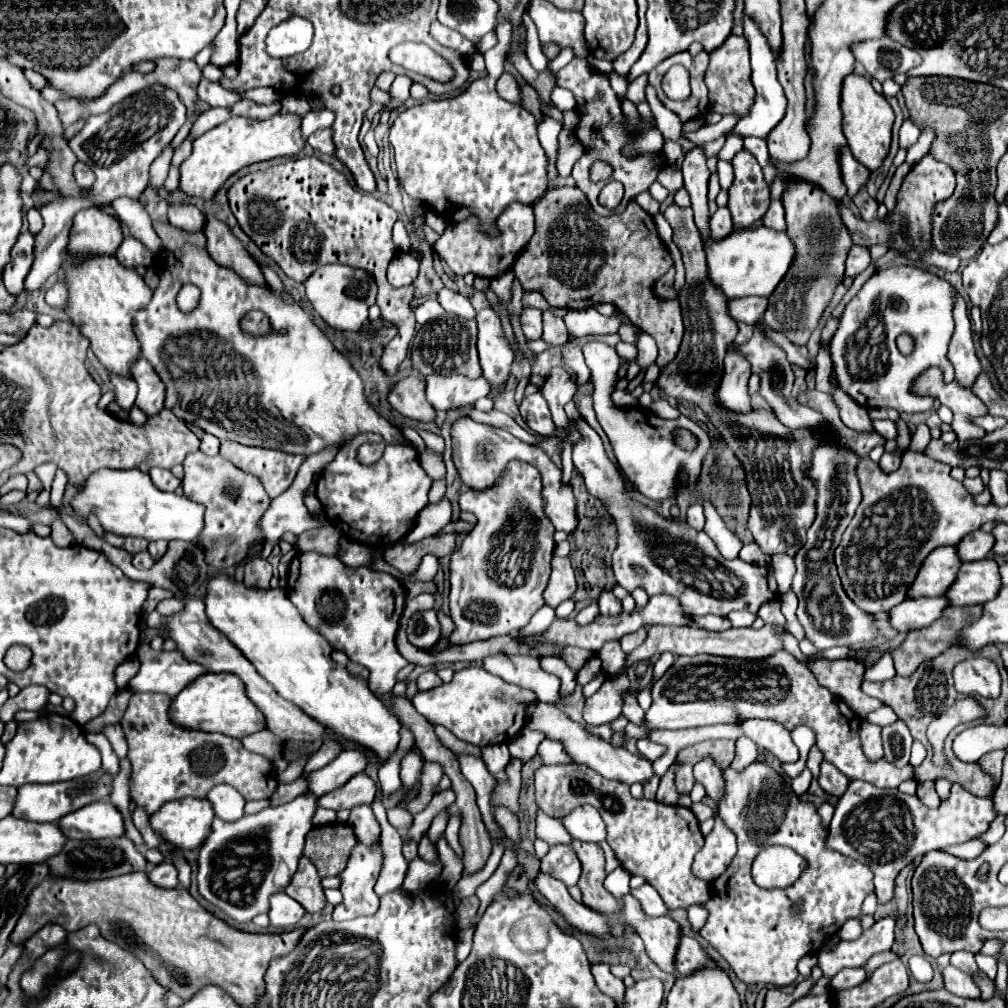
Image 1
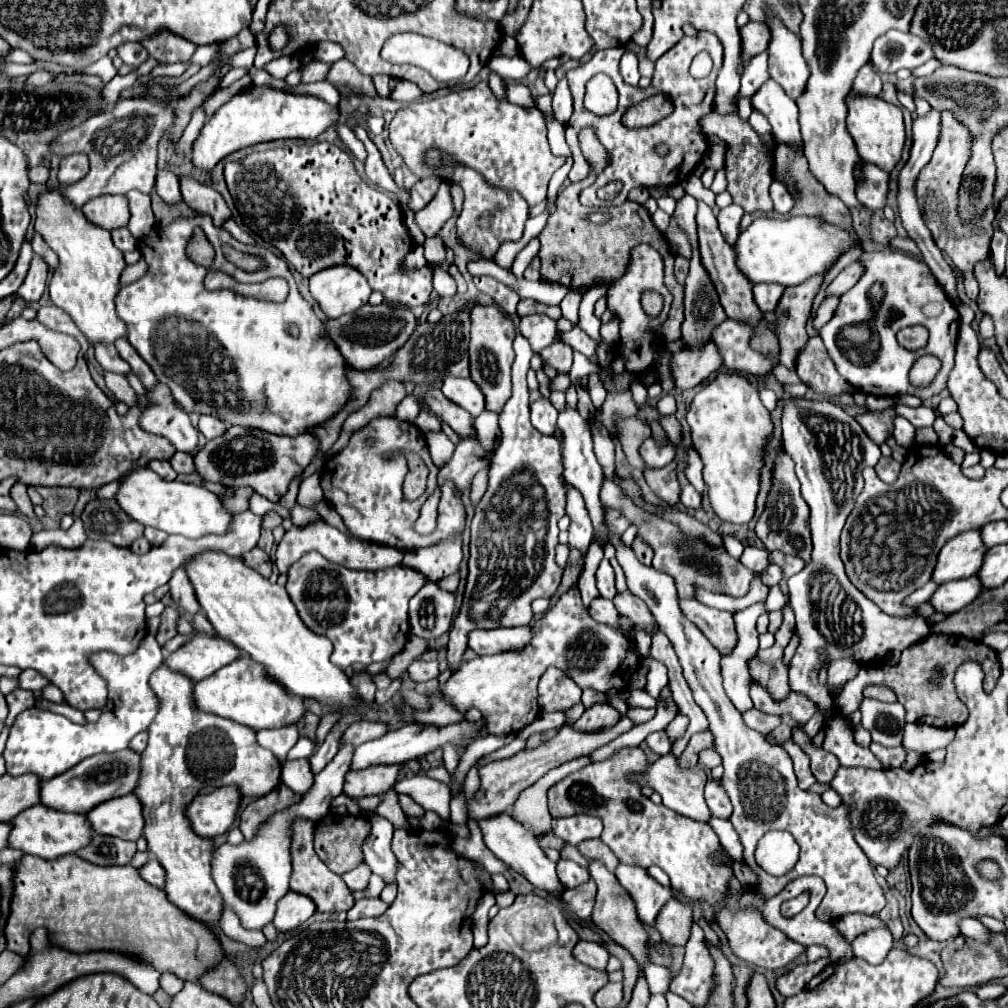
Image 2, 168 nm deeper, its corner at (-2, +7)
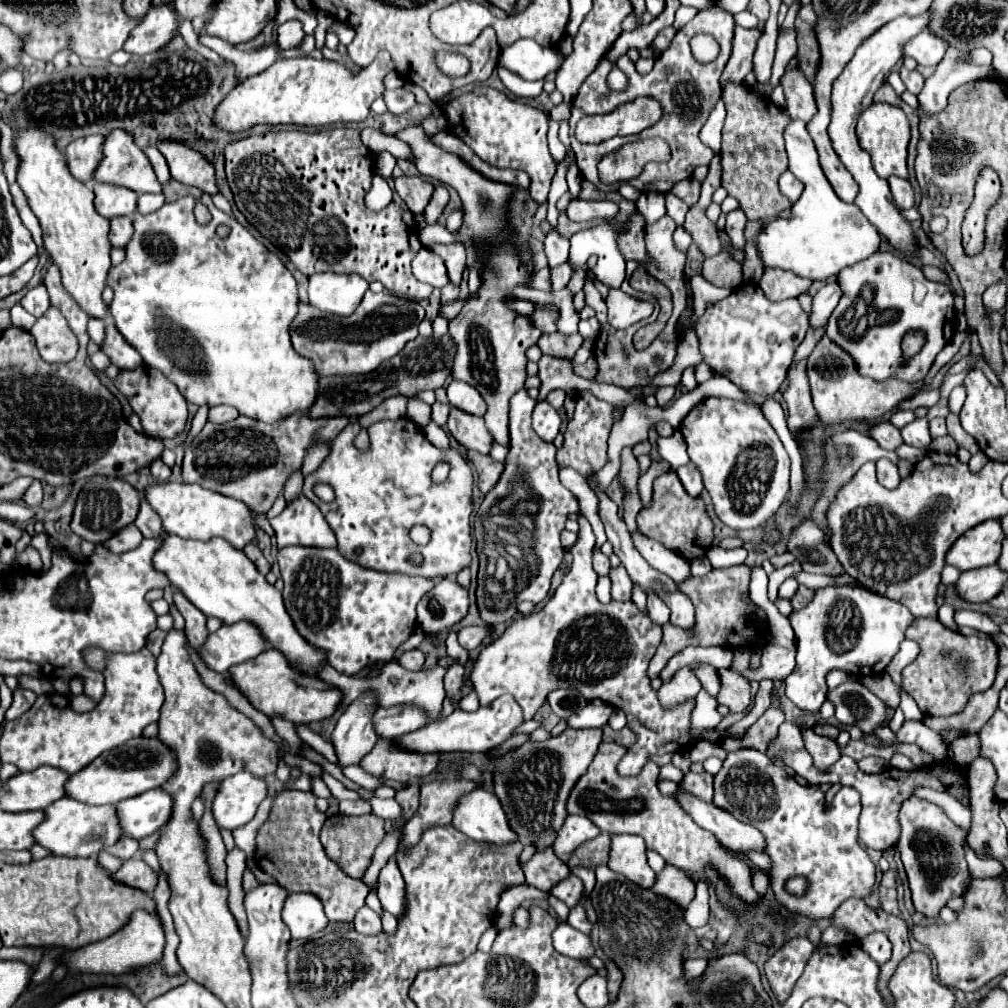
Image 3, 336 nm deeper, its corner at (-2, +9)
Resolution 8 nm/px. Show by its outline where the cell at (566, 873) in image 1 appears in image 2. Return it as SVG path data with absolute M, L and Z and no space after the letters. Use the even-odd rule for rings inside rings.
M560 859L558 861L558 879L562 881L564 889L574 889L574 887L586 883L590 879L590 875L588 875L586 869L582 869L580 865L576 865L574 861Z

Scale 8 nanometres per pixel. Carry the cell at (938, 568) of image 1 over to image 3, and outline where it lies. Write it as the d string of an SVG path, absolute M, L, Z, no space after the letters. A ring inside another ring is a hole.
M998 519L984 521L974 529L968 529L946 553L946 565L952 565L960 571L980 569L994 565L1002 547L1002 529Z

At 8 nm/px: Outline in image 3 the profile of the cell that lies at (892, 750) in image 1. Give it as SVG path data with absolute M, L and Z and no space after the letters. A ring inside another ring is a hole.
M858 681L828 691L828 699L836 705L836 719L842 725L856 725L864 733L874 733L888 723L888 705Z

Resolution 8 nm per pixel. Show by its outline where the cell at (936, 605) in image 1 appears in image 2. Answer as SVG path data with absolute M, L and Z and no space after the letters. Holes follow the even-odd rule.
M968 577L968 579L958 579L950 581L938 587L938 591L932 595L930 603L938 613L950 615L954 611L960 611L962 607L970 605L980 593L984 591L982 583L978 577Z

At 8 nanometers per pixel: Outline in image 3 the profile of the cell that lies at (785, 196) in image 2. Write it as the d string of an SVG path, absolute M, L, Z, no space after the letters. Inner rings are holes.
M784 171L784 173L782 173L778 185L780 185L780 193L782 193L784 197L788 197L790 203L798 201L798 197L800 197L800 193L802 193L802 189L804 189L804 185L802 185L790 171Z

